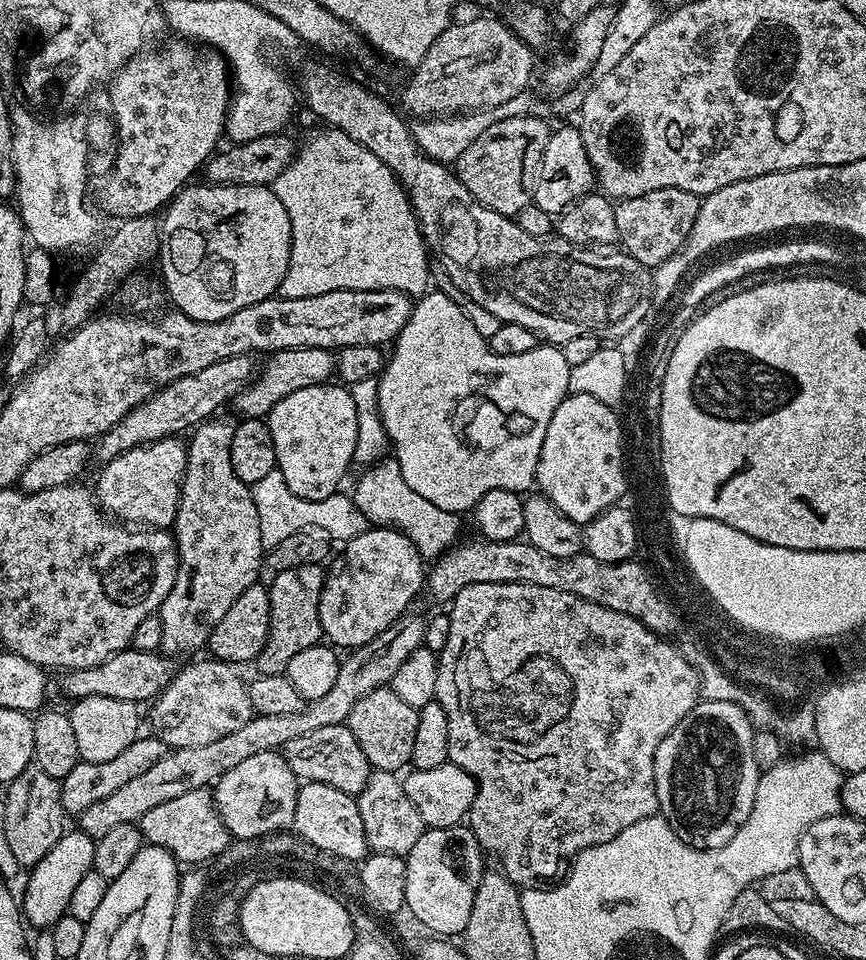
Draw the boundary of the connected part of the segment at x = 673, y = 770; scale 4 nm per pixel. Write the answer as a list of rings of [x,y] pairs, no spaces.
[[[710,701],[700,703],[662,738],[662,746],[654,754],[654,782],[658,794],[659,815],[671,826],[674,834],[691,848],[721,848],[738,834],[742,822],[754,806],[761,769],[754,762],[754,731],[751,718],[745,714],[742,705],[734,702]]]

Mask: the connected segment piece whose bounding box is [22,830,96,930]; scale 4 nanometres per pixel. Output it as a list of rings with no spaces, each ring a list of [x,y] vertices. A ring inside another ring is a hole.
[[[79,830],[65,831],[64,836],[58,838],[58,842],[54,842],[50,854],[46,854],[46,858],[42,858],[42,862],[38,862],[27,873],[24,900],[22,896],[22,916],[31,927],[33,924],[33,929],[51,929],[52,924],[58,922],[58,918],[66,915],[70,897],[74,895],[74,886],[78,886],[79,880],[92,871],[95,846],[96,840],[86,833]]]

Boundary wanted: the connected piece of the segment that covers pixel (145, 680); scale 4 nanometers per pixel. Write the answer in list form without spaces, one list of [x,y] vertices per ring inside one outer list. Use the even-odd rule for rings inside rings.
[[[129,646],[118,654],[106,658],[106,662],[98,666],[71,669],[65,675],[68,677],[64,680],[64,692],[72,702],[97,696],[98,698],[122,698],[122,702],[134,702],[140,706],[143,705],[143,700],[155,701],[172,681],[174,668],[167,663],[171,664],[160,652],[143,652]]]

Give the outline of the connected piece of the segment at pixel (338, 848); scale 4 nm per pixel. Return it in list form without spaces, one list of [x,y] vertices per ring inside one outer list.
[[[322,782],[300,784],[298,802],[294,810],[294,832],[300,839],[334,854],[338,858],[359,862],[369,855],[366,830],[362,827],[362,814],[358,814],[356,797],[334,790]]]

